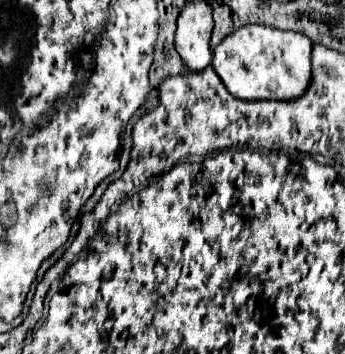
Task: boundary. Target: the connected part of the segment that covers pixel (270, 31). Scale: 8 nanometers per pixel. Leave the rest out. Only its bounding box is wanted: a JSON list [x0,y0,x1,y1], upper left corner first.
[211,26,313,100]

